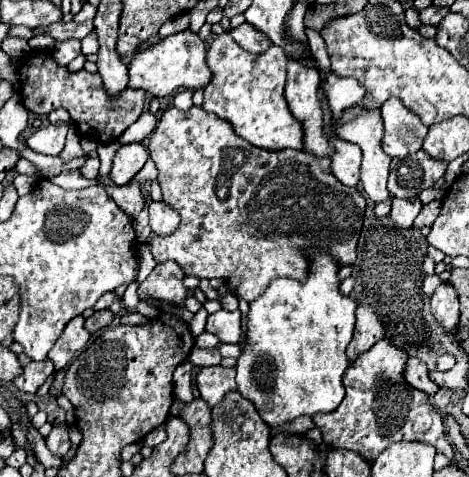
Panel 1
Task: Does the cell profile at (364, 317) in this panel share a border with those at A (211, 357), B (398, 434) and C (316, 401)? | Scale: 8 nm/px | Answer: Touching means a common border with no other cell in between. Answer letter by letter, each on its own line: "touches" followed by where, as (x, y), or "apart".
A: apart
B: touches (367, 349)
C: touches (352, 334)

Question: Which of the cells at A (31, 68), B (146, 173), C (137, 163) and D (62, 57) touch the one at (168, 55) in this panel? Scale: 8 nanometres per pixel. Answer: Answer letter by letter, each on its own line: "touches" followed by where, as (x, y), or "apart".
A: touches (139, 88)
B: apart
C: apart
D: apart

